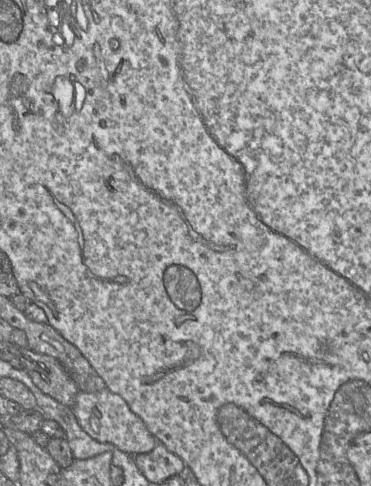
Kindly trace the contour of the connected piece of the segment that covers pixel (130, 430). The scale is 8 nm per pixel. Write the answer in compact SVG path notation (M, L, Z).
M107 387L93 393L79 391L71 409L80 427L93 439L100 443L111 443L133 457L150 452L158 443L143 420L130 409L127 402Z

